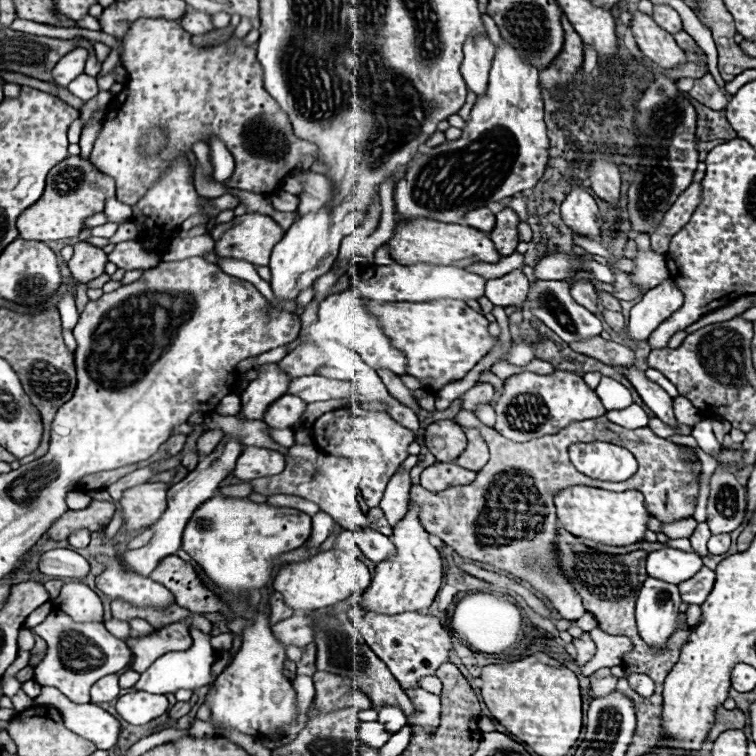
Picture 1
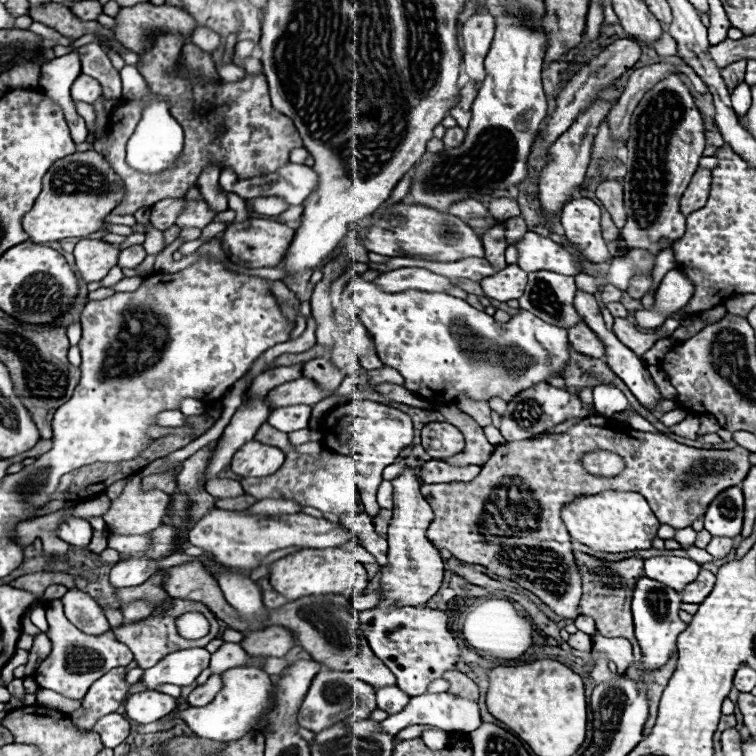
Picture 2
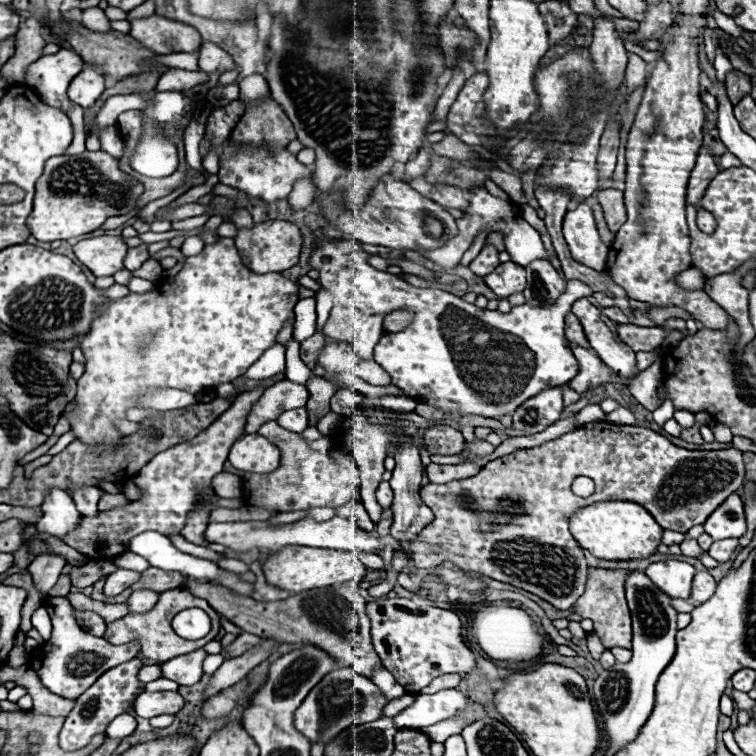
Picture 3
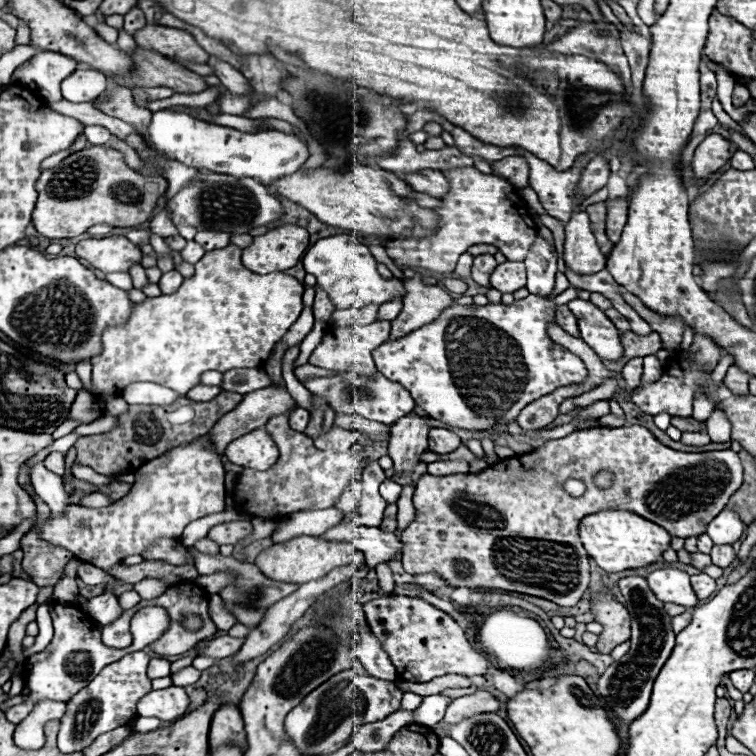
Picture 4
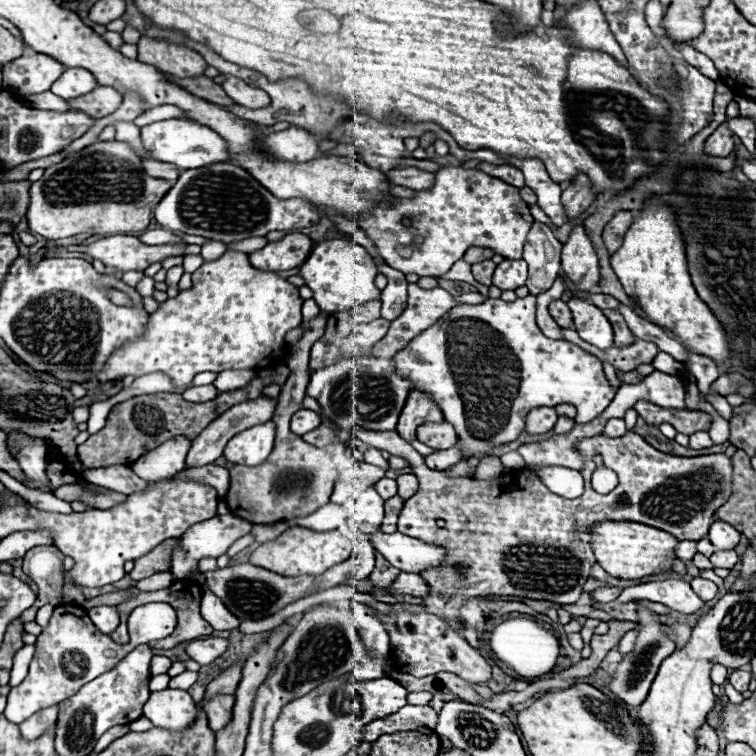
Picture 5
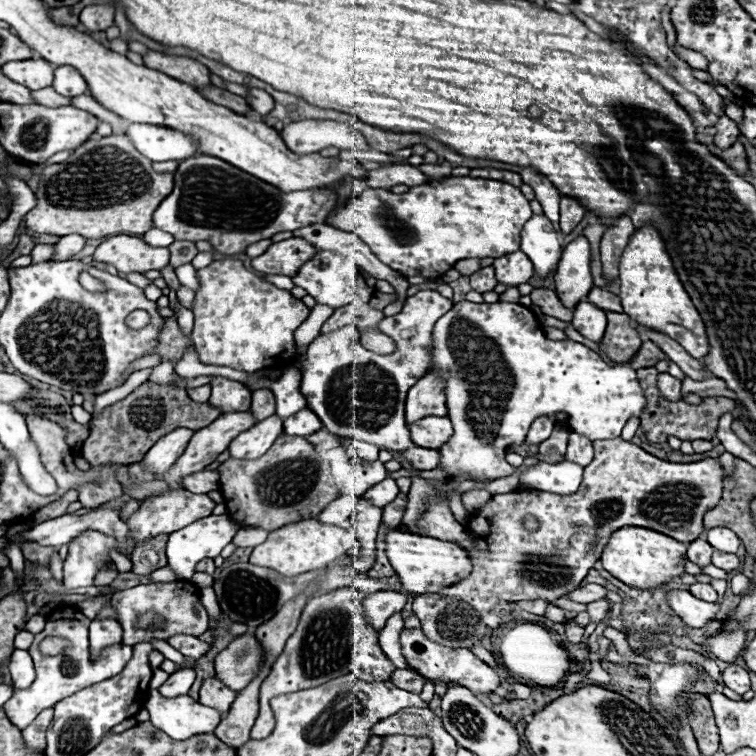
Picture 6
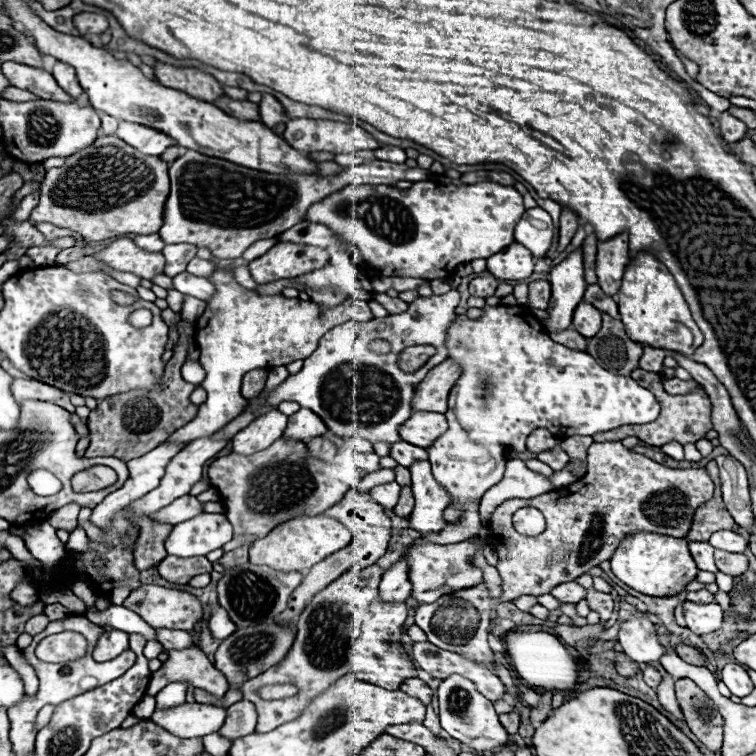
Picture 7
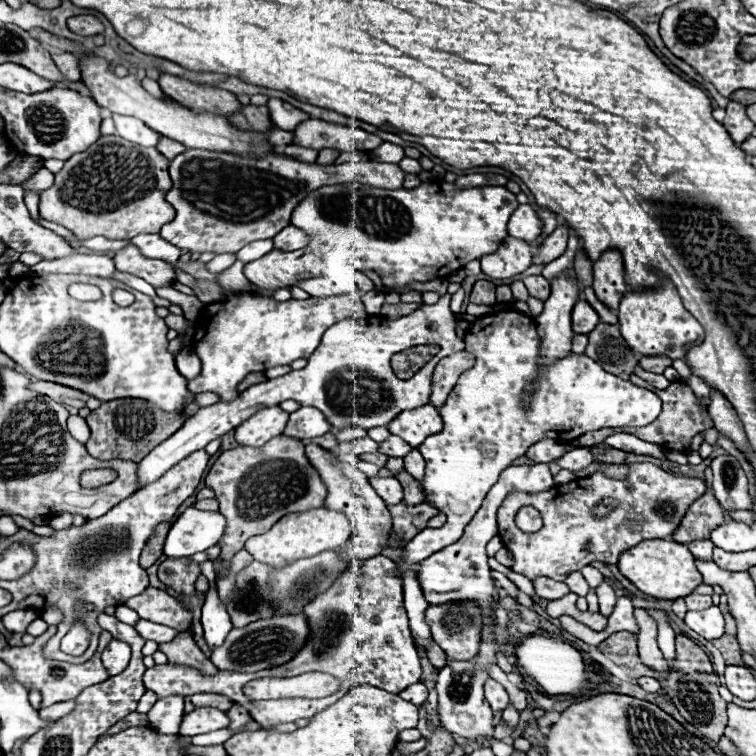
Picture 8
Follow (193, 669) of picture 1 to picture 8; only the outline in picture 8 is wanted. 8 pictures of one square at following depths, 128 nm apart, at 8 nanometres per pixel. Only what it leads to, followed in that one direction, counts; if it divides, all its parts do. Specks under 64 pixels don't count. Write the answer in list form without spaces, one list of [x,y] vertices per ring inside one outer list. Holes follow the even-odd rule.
[[[160,698],[148,712],[150,726],[160,734],[178,734],[178,726],[184,714],[184,698]]]

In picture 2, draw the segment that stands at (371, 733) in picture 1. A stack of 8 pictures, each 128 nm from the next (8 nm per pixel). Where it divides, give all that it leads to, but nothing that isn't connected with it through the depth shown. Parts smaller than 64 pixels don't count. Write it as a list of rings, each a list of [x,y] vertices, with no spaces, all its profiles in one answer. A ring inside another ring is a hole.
[[[422,694],[422,696],[416,696],[410,700],[410,704],[406,706],[406,710],[402,714],[394,714],[394,716],[388,716],[386,720],[380,722],[380,730],[384,730],[386,734],[392,734],[396,736],[402,728],[406,726],[412,726],[412,724],[428,724],[428,726],[436,726],[436,728],[442,728],[446,732],[472,732],[476,730],[482,720],[480,720],[480,712],[478,712],[478,704],[476,702],[470,702],[470,700],[464,700],[464,698],[456,698],[456,696],[450,696],[450,694]]]

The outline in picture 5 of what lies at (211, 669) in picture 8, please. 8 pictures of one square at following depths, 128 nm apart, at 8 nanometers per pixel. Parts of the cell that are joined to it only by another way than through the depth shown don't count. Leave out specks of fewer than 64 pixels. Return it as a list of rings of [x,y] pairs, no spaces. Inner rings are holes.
[[[214,696],[210,702],[204,704],[204,710],[210,720],[210,728],[214,732],[222,730],[232,722],[232,710],[234,710],[234,696]]]

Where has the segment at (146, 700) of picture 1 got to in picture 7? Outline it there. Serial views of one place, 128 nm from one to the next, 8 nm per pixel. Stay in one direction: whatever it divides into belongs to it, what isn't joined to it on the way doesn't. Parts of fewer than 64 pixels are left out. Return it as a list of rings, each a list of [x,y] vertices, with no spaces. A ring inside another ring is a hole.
[[[180,704],[166,710],[154,710],[152,722],[178,738],[200,738],[220,730],[226,718],[226,708],[212,704]]]

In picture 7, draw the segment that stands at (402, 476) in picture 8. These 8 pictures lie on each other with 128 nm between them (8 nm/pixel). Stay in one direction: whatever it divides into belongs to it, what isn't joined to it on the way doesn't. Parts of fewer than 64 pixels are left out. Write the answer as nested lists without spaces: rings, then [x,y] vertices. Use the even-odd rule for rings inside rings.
[[[402,488],[400,500],[398,500],[398,504],[394,506],[394,514],[406,518],[406,516],[412,512],[412,508],[414,508],[414,496],[412,496],[412,490],[410,490],[410,488]]]

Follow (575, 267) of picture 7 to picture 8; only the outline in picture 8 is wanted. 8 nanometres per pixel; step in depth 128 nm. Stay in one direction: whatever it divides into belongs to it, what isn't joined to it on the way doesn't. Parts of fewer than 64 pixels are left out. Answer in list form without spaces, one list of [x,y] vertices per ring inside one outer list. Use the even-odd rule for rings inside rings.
[[[560,274],[552,280],[552,294],[544,302],[542,314],[536,316],[544,360],[552,362],[572,352],[570,340],[574,332],[570,326],[570,314],[578,298],[580,298],[580,286],[576,278]]]

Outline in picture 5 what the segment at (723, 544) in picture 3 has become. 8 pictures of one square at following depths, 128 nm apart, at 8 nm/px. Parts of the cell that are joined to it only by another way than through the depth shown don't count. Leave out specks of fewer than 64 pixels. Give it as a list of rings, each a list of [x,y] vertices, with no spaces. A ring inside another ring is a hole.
[[[718,550],[710,556],[710,562],[716,566],[716,568],[734,568],[734,564],[738,562],[738,554],[734,550]]]

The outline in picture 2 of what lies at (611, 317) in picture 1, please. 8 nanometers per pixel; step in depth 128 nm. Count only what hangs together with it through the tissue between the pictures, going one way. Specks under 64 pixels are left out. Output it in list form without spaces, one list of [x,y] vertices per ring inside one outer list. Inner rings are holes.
[[[614,318],[614,334],[620,338],[620,342],[624,342],[624,346],[628,346],[636,356],[642,356],[644,352],[648,352],[658,340],[660,336],[656,334],[656,330],[648,330],[648,332],[640,332],[632,322],[628,322],[626,318]]]

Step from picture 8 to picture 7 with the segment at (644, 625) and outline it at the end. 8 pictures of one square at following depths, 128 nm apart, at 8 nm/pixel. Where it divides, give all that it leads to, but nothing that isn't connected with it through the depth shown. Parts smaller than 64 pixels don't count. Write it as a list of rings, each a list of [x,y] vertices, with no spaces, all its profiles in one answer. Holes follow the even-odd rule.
[[[652,662],[652,666],[656,666],[660,672],[662,672],[662,676],[664,676],[664,680],[662,680],[662,684],[656,688],[656,692],[658,692],[658,700],[660,700],[660,704],[674,716],[674,718],[678,718],[678,720],[684,720],[684,716],[682,716],[682,710],[680,710],[680,706],[678,706],[678,702],[676,702],[676,696],[674,696],[674,680],[662,670],[662,666],[658,664],[658,662]]]

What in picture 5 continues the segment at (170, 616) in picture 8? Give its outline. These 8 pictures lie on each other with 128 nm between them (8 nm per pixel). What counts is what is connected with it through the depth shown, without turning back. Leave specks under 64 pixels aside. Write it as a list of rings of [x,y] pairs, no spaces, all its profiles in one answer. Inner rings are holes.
[[[192,578],[176,580],[170,588],[156,590],[156,592],[140,592],[140,590],[136,590],[136,588],[132,588],[132,592],[134,592],[134,598],[130,598],[128,602],[118,604],[118,610],[120,610],[120,626],[110,634],[110,638],[112,638],[114,642],[118,642],[118,644],[128,644],[126,620],[128,620],[130,612],[132,612],[136,606],[142,606],[142,604],[148,604],[148,602],[168,602],[168,604],[172,604],[172,606],[174,606],[174,610],[176,610],[176,614],[178,614],[178,626],[176,626],[176,630],[174,630],[168,638],[152,642],[152,644],[150,644],[152,648],[170,650],[170,648],[174,648],[174,646],[178,646],[178,644],[182,644],[182,642],[196,640],[196,638],[200,638],[200,636],[208,636],[208,634],[212,634],[212,630],[214,630],[214,628],[212,628],[212,626],[210,626],[210,624],[200,616],[200,600],[202,600],[204,590],[202,590],[202,584],[198,584],[198,582],[196,582],[196,580],[192,580]]]

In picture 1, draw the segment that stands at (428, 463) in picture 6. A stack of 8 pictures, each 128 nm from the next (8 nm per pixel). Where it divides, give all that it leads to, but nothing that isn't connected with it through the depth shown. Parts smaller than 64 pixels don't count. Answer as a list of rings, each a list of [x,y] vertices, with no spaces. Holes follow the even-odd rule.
[[[438,462],[438,464],[432,464],[428,468],[424,468],[422,472],[422,486],[426,490],[432,490],[432,492],[440,492],[440,490],[446,490],[450,486],[462,486],[462,484],[470,484],[474,478],[476,478],[476,472],[474,470],[466,470],[454,462]]]

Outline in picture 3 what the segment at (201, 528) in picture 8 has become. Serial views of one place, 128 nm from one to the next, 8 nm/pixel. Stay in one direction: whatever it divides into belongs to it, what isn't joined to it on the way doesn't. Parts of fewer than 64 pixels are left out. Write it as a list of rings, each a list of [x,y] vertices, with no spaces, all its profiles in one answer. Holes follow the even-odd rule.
[[[336,516],[326,522],[316,522],[312,518],[302,518],[292,524],[282,526],[264,526],[256,522],[210,522],[204,532],[206,542],[222,544],[232,552],[248,552],[248,550],[280,550],[284,546],[312,546],[312,548],[330,548],[330,550],[350,550],[350,552],[378,552],[384,542],[374,532],[364,532],[354,522]]]

